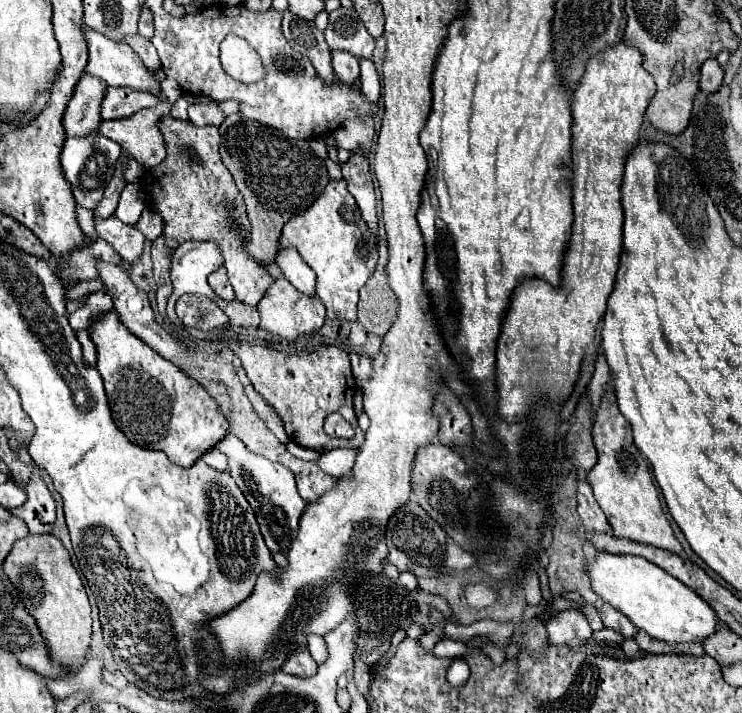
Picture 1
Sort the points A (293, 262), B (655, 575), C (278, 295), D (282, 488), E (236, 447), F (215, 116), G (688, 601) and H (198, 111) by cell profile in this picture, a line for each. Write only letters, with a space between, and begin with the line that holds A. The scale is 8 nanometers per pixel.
A
B G
C
D E
F H

